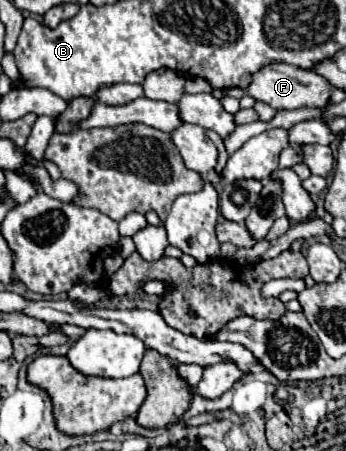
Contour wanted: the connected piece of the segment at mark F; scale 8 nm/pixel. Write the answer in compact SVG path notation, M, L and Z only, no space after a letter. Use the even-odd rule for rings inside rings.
M278 62L278 64L268 64L268 66L264 66L264 70L258 70L256 74L252 74L252 82L244 90L240 90L238 86L232 86L232 90L214 88L212 94L216 98L222 98L224 94L234 96L234 98L252 96L254 100L266 102L274 110L294 110L294 108L302 108L302 106L326 106L326 102L330 98L330 84L328 84L328 80L324 80L322 76L318 76L314 72L296 70L296 66Z

